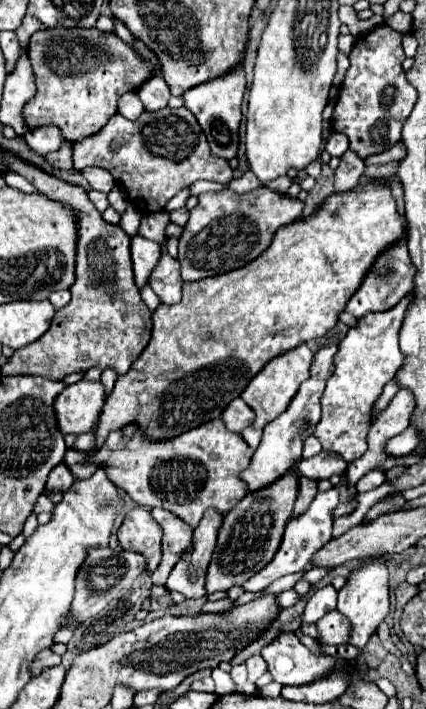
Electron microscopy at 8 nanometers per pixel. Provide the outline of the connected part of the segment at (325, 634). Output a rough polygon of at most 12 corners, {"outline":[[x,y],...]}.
{"outline":[[338,611],[322,617],[316,627],[320,641],[346,641],[346,619]]}

